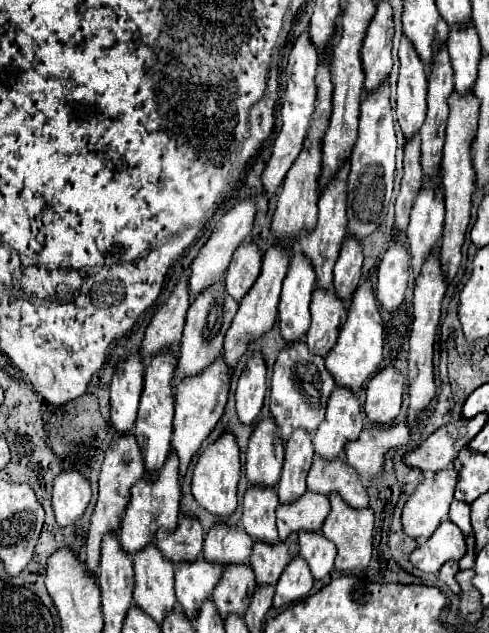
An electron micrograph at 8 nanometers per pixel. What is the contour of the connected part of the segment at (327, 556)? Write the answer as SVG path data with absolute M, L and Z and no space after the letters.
M322 530L316 532L298 532L300 536L300 556L308 562L312 576L316 580L324 578L334 570L334 558L336 558L336 546L324 538Z

